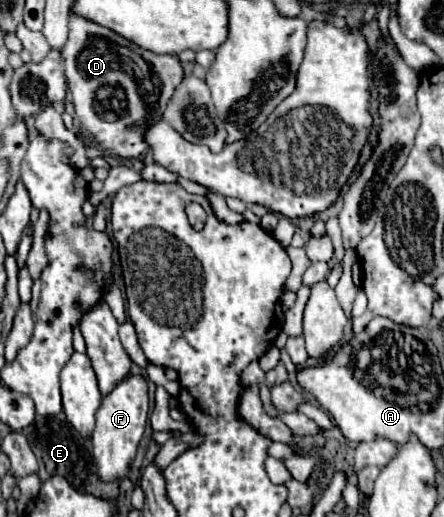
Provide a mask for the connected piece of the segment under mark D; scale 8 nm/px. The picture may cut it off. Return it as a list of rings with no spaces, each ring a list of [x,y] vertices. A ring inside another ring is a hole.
[[[77,16],[69,20],[69,40],[61,54],[81,126],[93,134],[101,150],[109,150],[119,158],[139,158],[147,150],[143,132],[163,116],[177,82],[183,78],[179,58],[143,50],[113,30]]]

